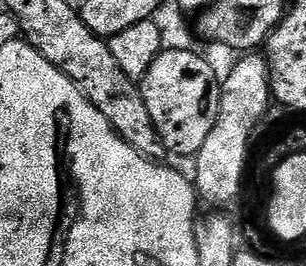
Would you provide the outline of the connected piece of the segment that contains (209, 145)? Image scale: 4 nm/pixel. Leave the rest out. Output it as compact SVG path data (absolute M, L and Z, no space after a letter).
M248 52L228 75L223 75L220 83L220 107L218 120L206 136L206 144L194 155L196 178L194 185L201 203L209 202L210 207L220 208L223 202L232 202L240 194L246 182L240 167L248 161L248 137L256 130L256 125L264 118L268 102L273 101L272 84L267 57L256 52Z

